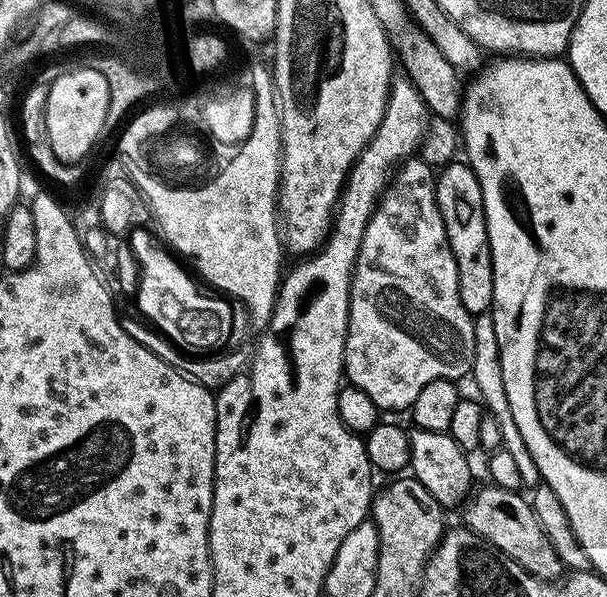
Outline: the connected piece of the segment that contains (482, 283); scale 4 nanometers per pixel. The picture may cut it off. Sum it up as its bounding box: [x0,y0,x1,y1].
[434,161,494,317]

